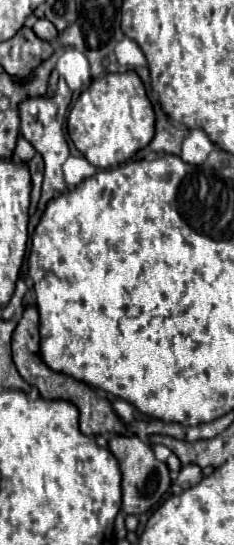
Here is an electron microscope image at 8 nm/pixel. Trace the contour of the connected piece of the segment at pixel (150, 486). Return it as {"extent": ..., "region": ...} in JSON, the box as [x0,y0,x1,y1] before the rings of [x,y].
{"extent":[109,435,169,515],"region":[[[113,435],[109,439],[109,451],[117,457],[123,473],[123,511],[127,515],[141,515],[157,505],[169,493],[169,469],[165,463],[157,461],[151,445],[141,441],[137,435]]]}

